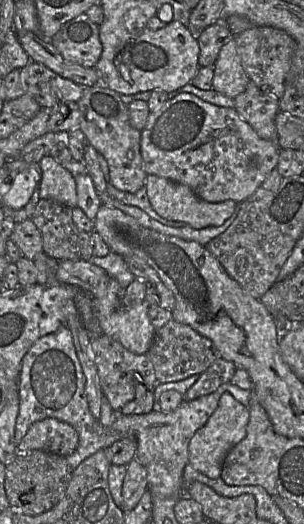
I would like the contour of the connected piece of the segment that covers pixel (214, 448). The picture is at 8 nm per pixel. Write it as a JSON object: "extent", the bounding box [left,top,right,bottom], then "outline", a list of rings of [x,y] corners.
{"extent":[188,393,250,478],"outline":[[[224,393],[207,422],[192,435],[188,445],[189,464],[209,478],[218,478],[227,453],[247,434],[250,413],[247,406]]]}

